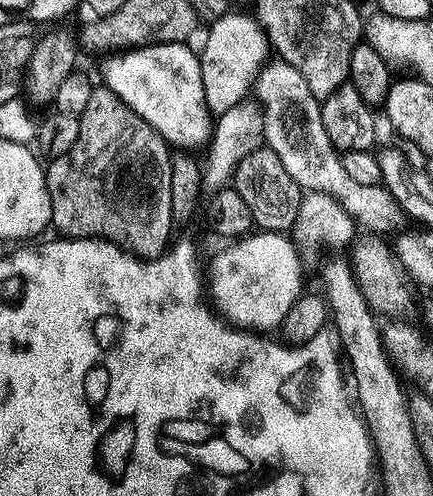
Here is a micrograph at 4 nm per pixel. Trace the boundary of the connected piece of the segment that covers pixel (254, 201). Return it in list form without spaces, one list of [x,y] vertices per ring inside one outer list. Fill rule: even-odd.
[[[259,148],[244,157],[235,170],[232,188],[240,200],[248,204],[248,212],[252,212],[252,220],[259,231],[286,232],[290,225],[293,227],[297,223],[304,191],[288,176],[274,151]]]

